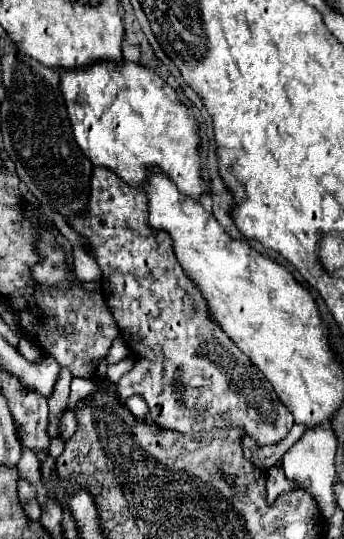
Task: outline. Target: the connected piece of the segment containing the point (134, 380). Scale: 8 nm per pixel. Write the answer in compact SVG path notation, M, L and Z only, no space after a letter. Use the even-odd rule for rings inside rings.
M94 167L86 215L72 219L72 229L88 239L90 251L102 269L102 295L112 309L112 317L122 339L128 349L132 349L132 355L138 357L134 369L118 381L120 399L126 401L130 395L142 395L150 407L150 417L158 427L174 429L184 435L216 427L244 427L258 445L274 445L282 441L294 425L294 417L276 397L268 379L250 363L248 357L244 357L230 337L208 319L206 301L186 279L172 251L170 235L148 227L146 195L140 189L124 185L124 181L120 181L120 177L110 169Z

